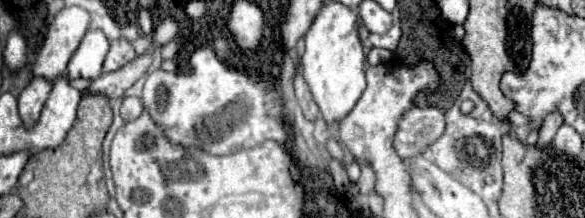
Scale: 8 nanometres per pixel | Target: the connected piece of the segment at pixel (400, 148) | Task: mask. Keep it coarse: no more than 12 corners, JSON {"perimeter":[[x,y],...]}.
{"perimeter":[[407,110],[395,152],[413,158],[445,130],[443,110]]}

